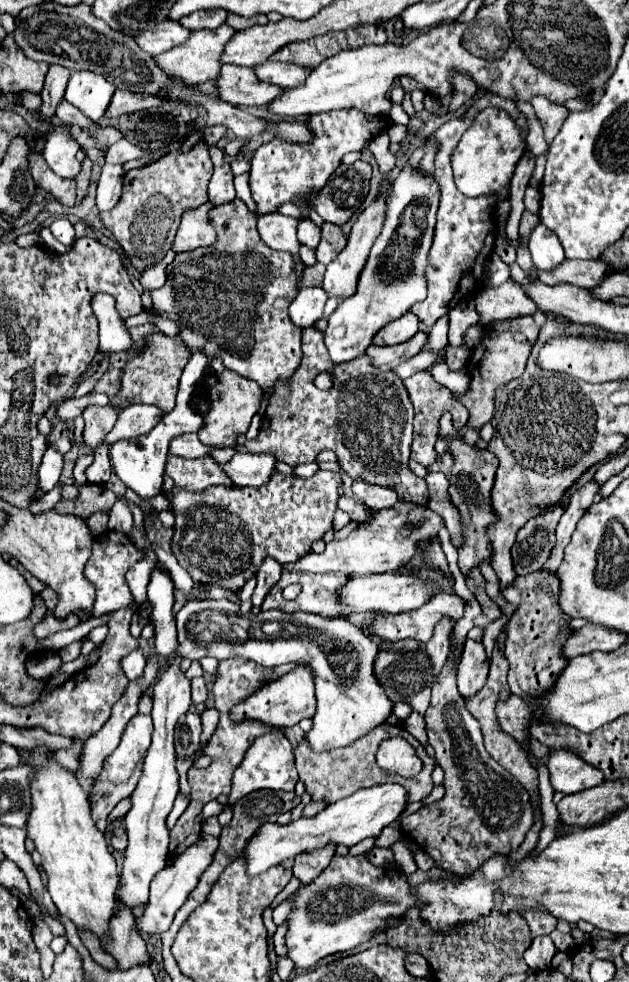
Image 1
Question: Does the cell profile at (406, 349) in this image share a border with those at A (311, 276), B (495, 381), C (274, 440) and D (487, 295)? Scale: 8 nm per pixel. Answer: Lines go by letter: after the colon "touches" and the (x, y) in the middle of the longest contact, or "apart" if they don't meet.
A: apart
B: apart
C: touches (376, 365)
D: apart

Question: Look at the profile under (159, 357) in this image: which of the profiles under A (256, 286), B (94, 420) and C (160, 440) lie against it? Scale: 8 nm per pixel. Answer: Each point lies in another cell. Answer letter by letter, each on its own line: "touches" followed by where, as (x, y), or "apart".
A: touches (184, 345)
B: touches (116, 406)
C: touches (178, 383)

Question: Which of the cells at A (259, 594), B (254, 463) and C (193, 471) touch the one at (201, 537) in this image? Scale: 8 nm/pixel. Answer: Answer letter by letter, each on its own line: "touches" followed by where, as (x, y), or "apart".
A: touches (263, 562)
B: touches (255, 486)
C: touches (204, 489)

